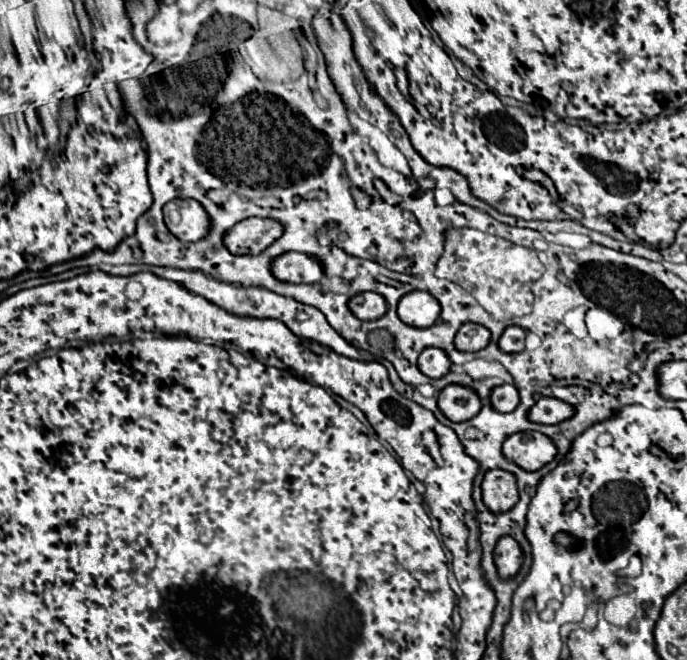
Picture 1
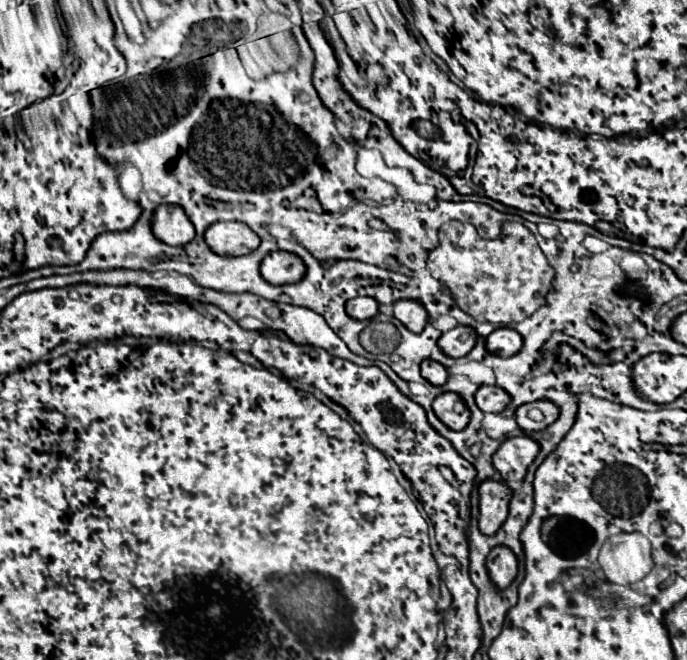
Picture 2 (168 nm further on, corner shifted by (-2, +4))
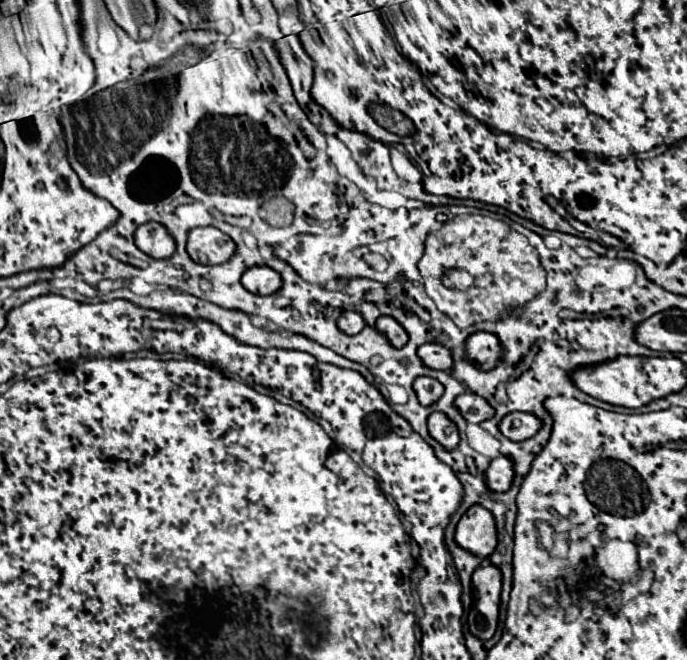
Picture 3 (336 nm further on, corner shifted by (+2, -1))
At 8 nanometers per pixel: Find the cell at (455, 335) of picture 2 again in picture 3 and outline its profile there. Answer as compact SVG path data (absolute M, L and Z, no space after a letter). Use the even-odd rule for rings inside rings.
M424 344L420 346L418 354L426 366L436 368L436 370L450 370L454 364L452 350L442 344Z

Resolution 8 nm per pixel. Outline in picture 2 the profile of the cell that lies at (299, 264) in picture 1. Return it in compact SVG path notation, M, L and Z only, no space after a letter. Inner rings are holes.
M274 251L264 257L260 263L260 275L272 283L272 285L286 285L286 283L298 283L306 273L304 263L286 251Z

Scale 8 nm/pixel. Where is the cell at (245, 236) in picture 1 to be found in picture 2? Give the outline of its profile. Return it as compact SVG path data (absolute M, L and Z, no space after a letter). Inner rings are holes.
M238 221L212 223L204 231L204 241L216 255L230 255L230 257L246 255L260 245L258 235L250 231L248 225Z

